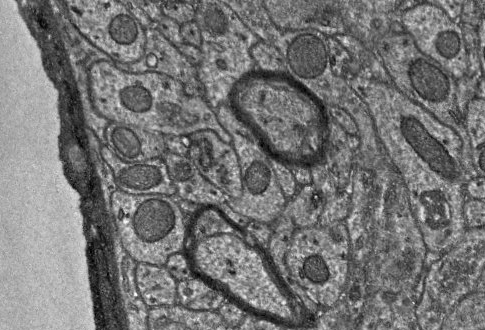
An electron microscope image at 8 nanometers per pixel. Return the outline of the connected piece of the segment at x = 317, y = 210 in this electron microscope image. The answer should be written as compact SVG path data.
M314 185L299 187L296 195L288 199L281 216L291 217L297 228L309 228L318 225L325 200Z

